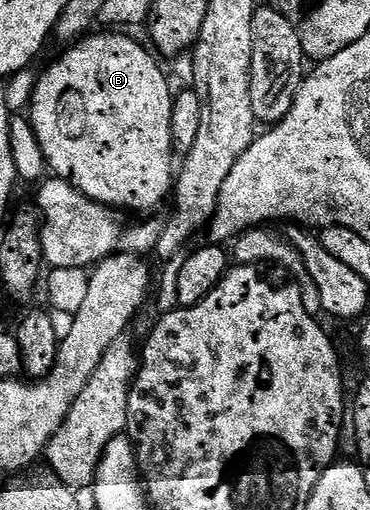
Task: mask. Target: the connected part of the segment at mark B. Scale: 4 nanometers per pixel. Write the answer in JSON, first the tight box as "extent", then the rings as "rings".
{"extent":[30,32,173,211],"rings":[[[123,32],[95,33],[68,45],[64,49],[67,51],[36,80],[31,94],[30,124],[54,177],[65,179],[85,197],[103,206],[120,211],[151,210],[163,201],[164,205],[173,190],[173,89],[159,67],[160,59],[146,45],[126,38]]]}

